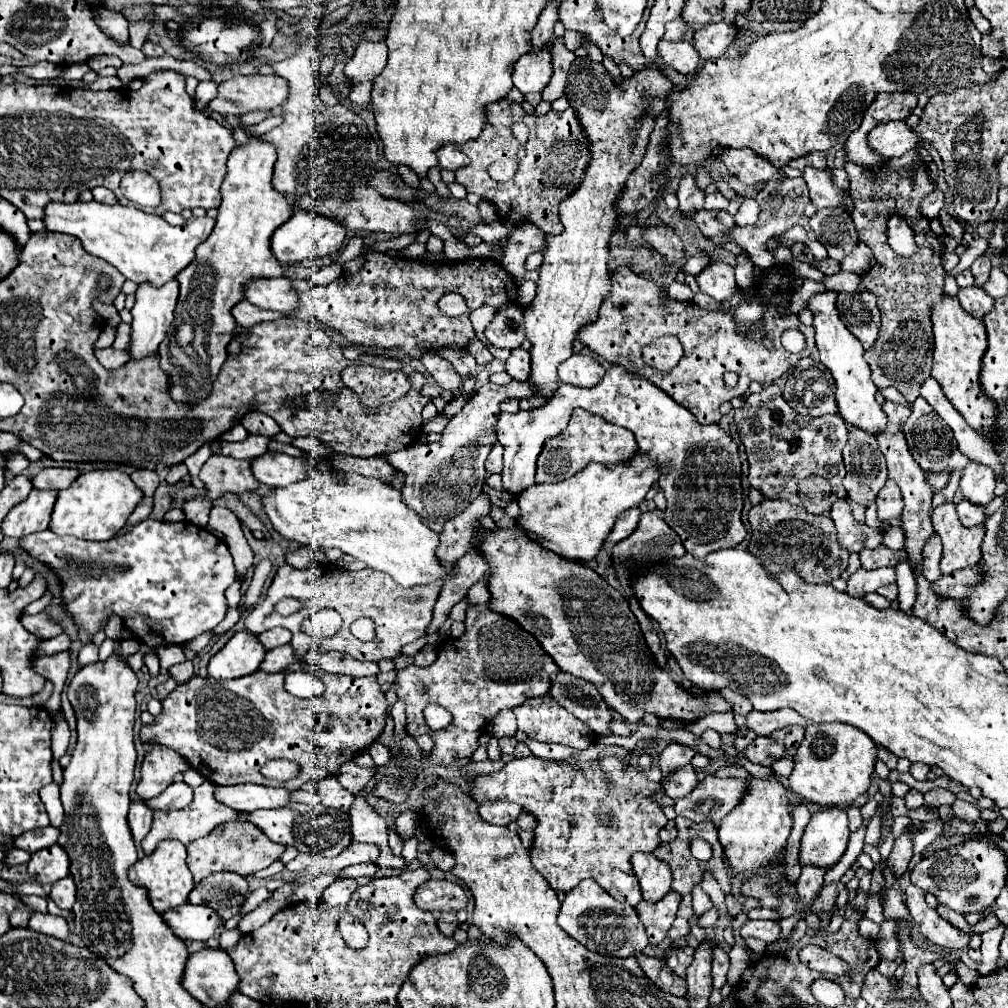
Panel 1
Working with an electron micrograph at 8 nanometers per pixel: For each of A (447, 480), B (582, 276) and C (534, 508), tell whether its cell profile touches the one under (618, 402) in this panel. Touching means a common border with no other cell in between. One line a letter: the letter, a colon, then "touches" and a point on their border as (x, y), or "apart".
A: touches (496, 427)
B: touches (543, 402)
C: touches (655, 464)

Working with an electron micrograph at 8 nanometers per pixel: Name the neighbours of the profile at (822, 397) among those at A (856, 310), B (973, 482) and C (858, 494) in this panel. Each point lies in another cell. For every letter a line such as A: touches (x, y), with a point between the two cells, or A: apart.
A: apart
B: apart
C: apart

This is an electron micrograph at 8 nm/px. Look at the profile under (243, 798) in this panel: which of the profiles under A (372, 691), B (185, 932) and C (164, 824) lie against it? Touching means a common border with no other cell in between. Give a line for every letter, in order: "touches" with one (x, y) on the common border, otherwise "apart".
A: touches (255, 783)
B: apart
C: touches (223, 803)

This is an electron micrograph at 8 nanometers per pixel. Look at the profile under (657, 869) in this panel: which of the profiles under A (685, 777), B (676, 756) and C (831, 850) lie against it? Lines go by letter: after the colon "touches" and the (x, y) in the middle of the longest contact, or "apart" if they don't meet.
A: apart
B: apart
C: apart

